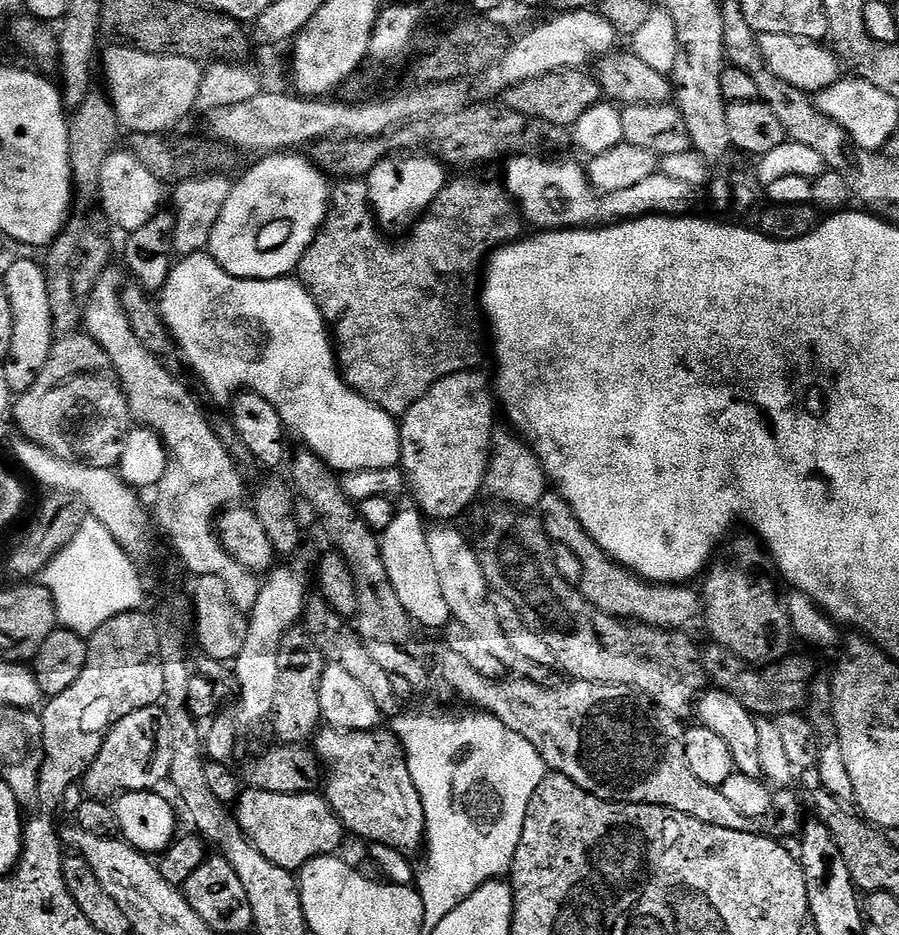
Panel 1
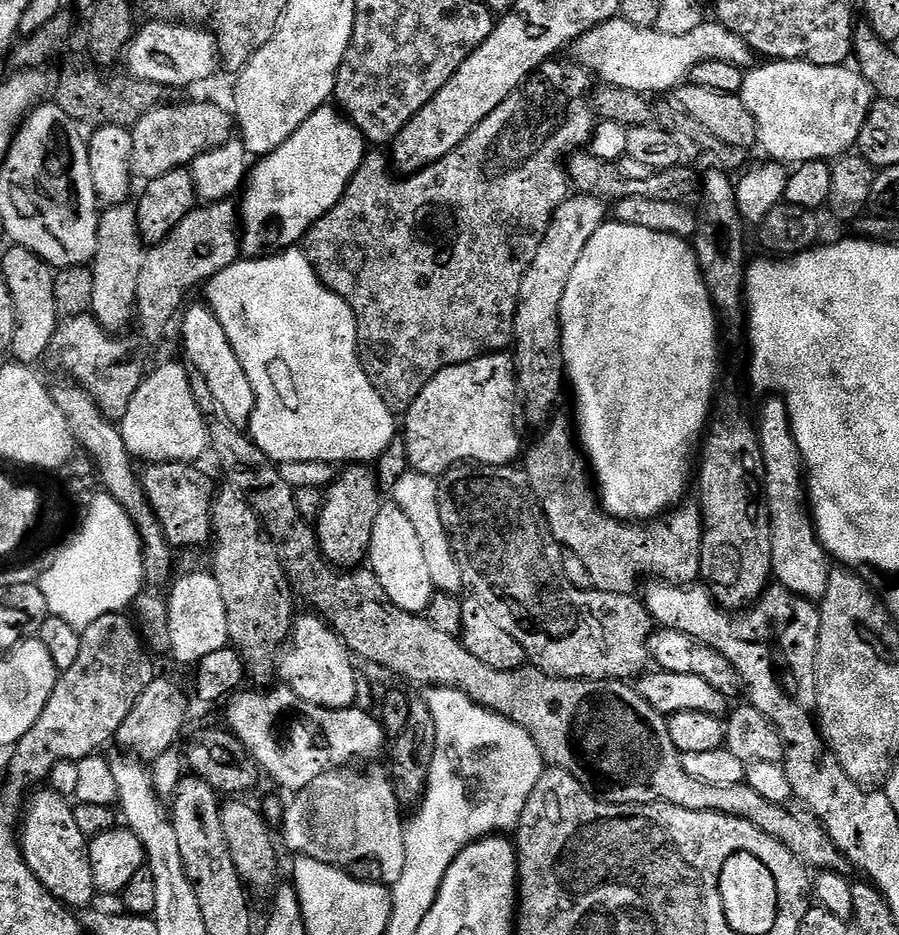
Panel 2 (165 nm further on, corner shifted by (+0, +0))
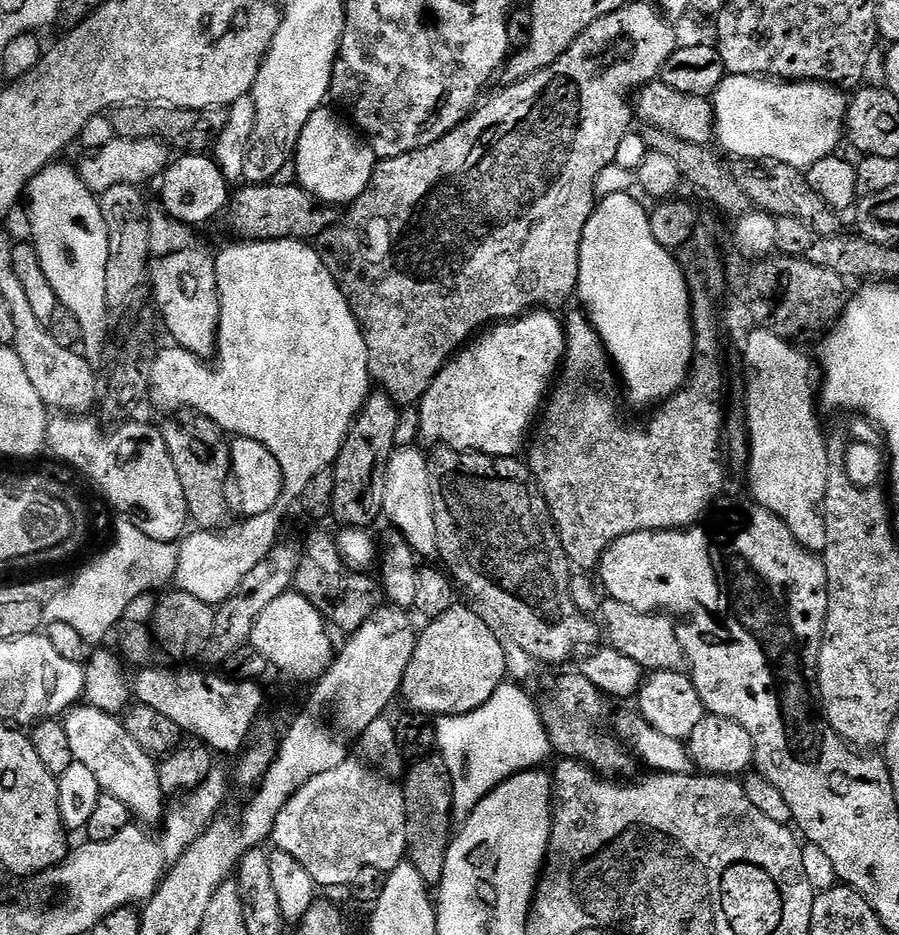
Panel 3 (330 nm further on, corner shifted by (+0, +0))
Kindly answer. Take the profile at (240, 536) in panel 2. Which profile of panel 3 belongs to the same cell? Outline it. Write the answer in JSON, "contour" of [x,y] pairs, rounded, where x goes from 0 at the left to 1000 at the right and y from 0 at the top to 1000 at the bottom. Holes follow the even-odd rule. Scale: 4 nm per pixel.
{"contour":[[[210,440],[205,445],[196,445],[184,453],[177,455],[180,468],[185,473],[185,479],[189,490],[194,490],[194,498],[198,503],[198,511],[202,511],[202,522],[207,524],[209,537],[209,551],[224,566],[245,567],[255,559],[254,556],[254,530],[249,527],[249,521],[255,521],[258,507],[258,480],[255,467],[231,445],[225,445],[220,441]]]}

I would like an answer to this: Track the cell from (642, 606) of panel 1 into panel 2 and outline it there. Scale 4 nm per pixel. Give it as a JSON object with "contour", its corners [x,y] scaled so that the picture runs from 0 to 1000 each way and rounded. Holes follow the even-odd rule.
{"contour":[[[618,443],[600,463],[601,468],[592,480],[586,480],[581,492],[581,503],[592,514],[592,523],[610,555],[612,567],[621,581],[631,589],[647,597],[648,603],[656,610],[660,630],[679,635],[704,636],[715,616],[733,618],[744,625],[770,627],[780,619],[781,580],[783,575],[783,550],[773,538],[758,538],[746,548],[724,557],[700,558],[689,556],[673,545],[667,538],[664,519],[656,504],[656,497],[643,474],[643,462],[637,450]]]}

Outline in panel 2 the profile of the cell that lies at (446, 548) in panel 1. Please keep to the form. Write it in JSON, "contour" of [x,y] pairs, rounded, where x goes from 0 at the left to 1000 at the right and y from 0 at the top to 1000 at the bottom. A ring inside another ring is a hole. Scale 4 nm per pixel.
{"contour":[[[455,504],[447,516],[438,524],[438,538],[453,550],[458,561],[465,567],[467,579],[474,590],[475,606],[478,609],[479,619],[485,633],[501,633],[512,635],[517,632],[518,626],[514,605],[507,596],[507,589],[503,586],[503,579],[498,572],[498,565],[492,556],[489,537],[492,522],[486,510],[475,509],[468,505]]]}

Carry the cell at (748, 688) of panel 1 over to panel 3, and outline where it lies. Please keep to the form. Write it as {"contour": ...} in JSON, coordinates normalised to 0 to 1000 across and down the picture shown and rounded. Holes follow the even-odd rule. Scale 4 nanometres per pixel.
{"contour":[[[680,640],[671,643],[670,660],[676,671],[675,688],[696,704],[705,704],[722,720],[754,719],[762,713],[763,703],[756,689],[753,668],[742,658],[725,652],[702,650]]]}

